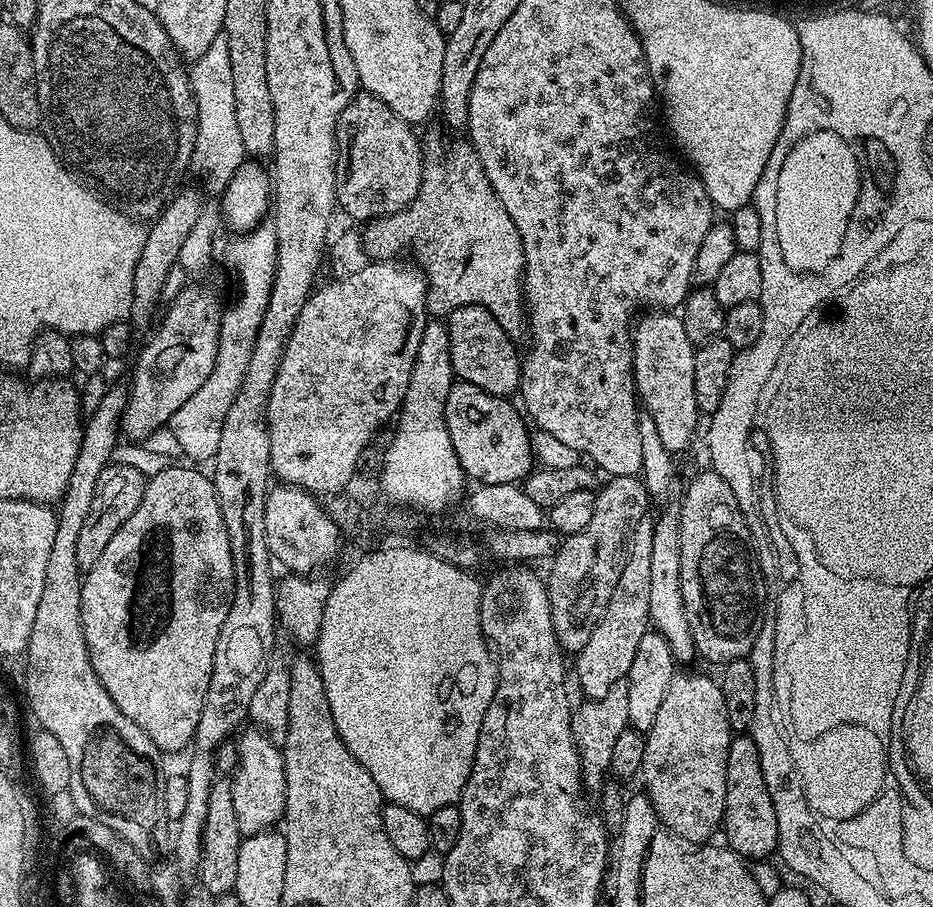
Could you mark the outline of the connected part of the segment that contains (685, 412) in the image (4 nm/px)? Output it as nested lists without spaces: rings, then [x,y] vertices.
[[[656,310],[641,315],[635,321],[632,329],[632,376],[636,380],[636,394],[643,411],[654,418],[662,446],[669,450],[686,447],[696,432],[696,423],[702,419],[694,394],[695,357],[696,348],[692,340],[686,338],[684,321],[679,315],[668,310]]]

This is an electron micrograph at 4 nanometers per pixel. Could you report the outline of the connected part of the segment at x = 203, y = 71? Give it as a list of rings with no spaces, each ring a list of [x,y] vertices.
[[[214,38],[205,54],[191,63],[188,70],[191,92],[196,104],[196,136],[191,169],[200,172],[222,172],[224,176],[245,163],[242,134],[238,131],[234,109],[234,82],[231,73],[229,46],[226,38]]]

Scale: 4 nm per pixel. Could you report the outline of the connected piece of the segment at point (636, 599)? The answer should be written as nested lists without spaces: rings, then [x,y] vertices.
[[[645,518],[636,523],[630,539],[626,544],[624,564],[618,574],[618,586],[614,586],[614,594],[610,594],[610,602],[598,622],[594,626],[594,634],[590,634],[586,646],[575,653],[576,680],[580,683],[583,694],[589,700],[597,700],[614,686],[614,682],[625,679],[634,663],[634,653],[638,650],[638,642],[642,642],[642,634],[650,630],[650,553],[654,547],[654,524]]]

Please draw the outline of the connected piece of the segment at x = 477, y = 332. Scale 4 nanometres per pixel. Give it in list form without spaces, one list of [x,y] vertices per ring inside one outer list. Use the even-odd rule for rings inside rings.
[[[462,306],[448,313],[446,323],[453,373],[490,394],[511,397],[520,387],[522,356],[519,351],[516,353],[517,345],[498,326],[494,314],[482,306]]]

